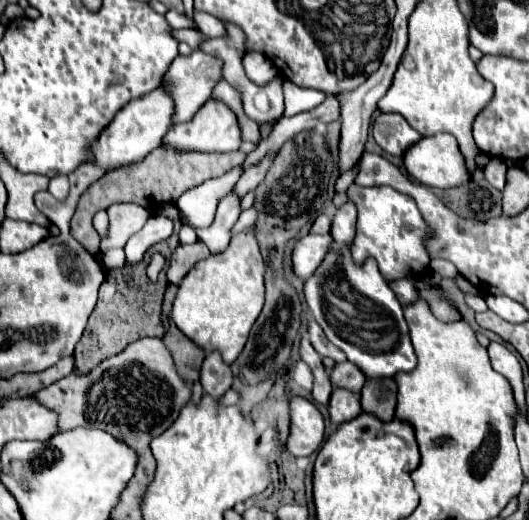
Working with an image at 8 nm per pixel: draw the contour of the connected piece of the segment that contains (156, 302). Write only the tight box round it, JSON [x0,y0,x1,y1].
[75,223,181,373]

